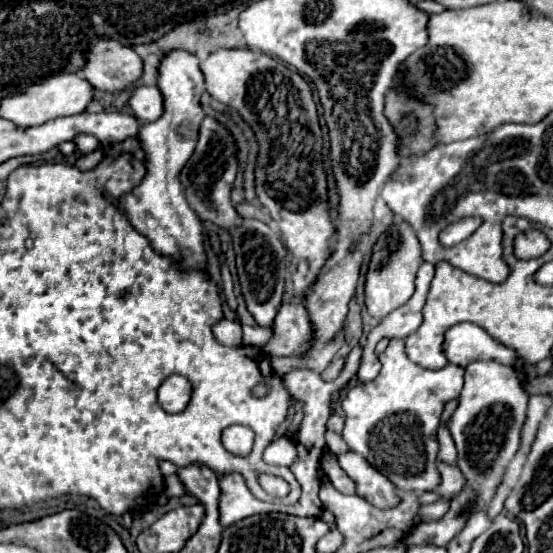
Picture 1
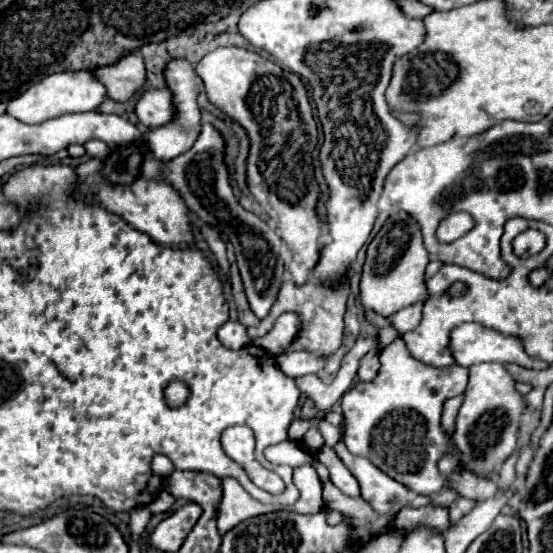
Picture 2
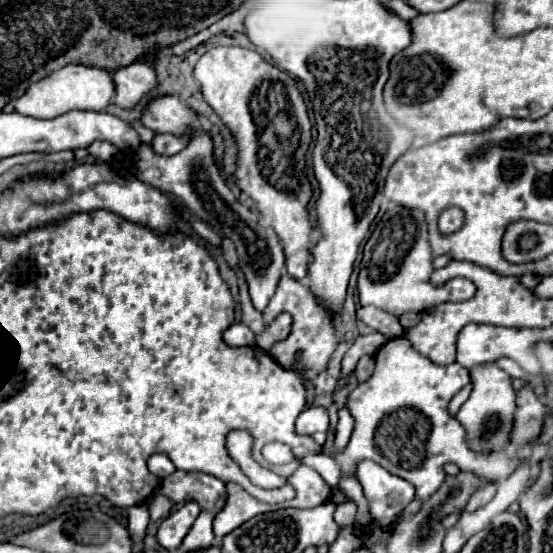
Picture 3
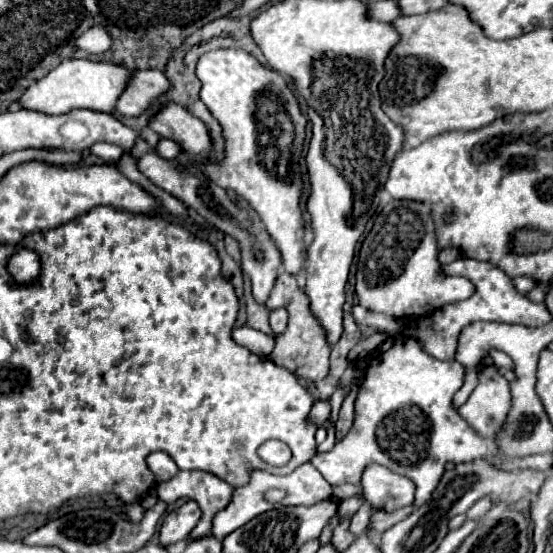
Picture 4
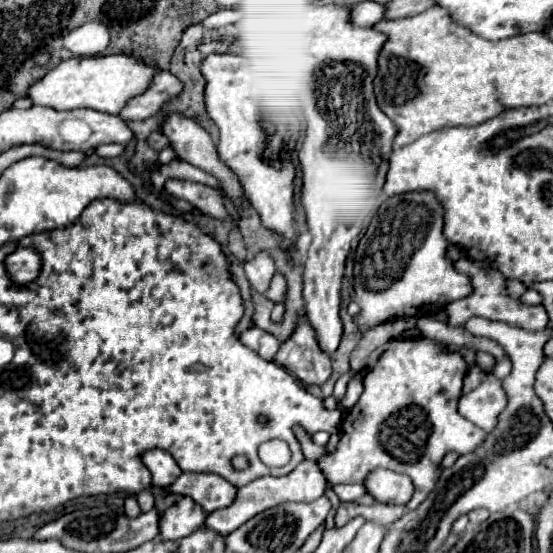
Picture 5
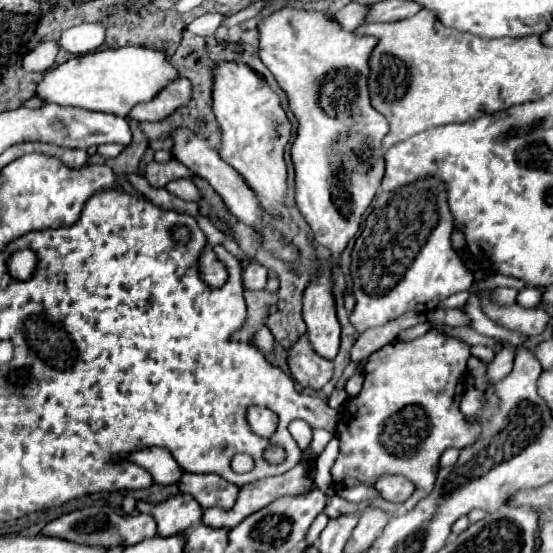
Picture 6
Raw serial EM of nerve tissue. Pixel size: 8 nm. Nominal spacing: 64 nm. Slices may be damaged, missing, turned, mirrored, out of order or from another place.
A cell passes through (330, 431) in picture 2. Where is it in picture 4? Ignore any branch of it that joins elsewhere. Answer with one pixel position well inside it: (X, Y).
(321, 410)

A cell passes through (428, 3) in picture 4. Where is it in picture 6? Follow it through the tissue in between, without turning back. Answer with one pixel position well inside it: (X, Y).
(392, 10)

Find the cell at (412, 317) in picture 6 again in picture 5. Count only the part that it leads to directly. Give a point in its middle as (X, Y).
(374, 339)

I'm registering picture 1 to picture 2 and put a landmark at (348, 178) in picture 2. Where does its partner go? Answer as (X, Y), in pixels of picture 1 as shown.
(348, 178)

